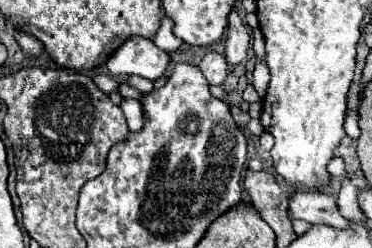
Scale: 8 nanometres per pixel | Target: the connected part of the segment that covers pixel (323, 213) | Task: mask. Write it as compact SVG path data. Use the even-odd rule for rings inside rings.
M327 190L293 192L289 198L291 218L305 220L309 224L327 224L333 228L345 228L349 222L337 208L337 198Z

